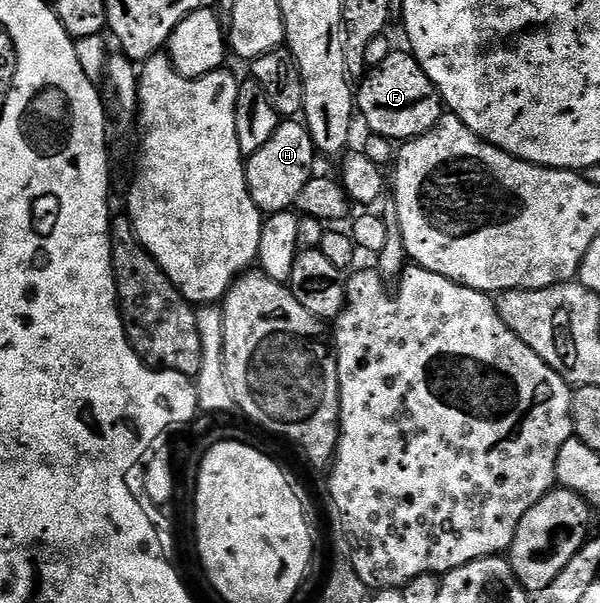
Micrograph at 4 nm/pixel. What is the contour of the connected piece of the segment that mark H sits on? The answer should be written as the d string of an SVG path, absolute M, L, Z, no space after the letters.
M297 118L282 119L275 134L271 134L271 138L259 146L259 150L248 153L245 160L245 181L251 198L262 213L287 212L296 205L303 186L307 186L309 179L315 175L313 159L318 159L318 156L308 128Z

